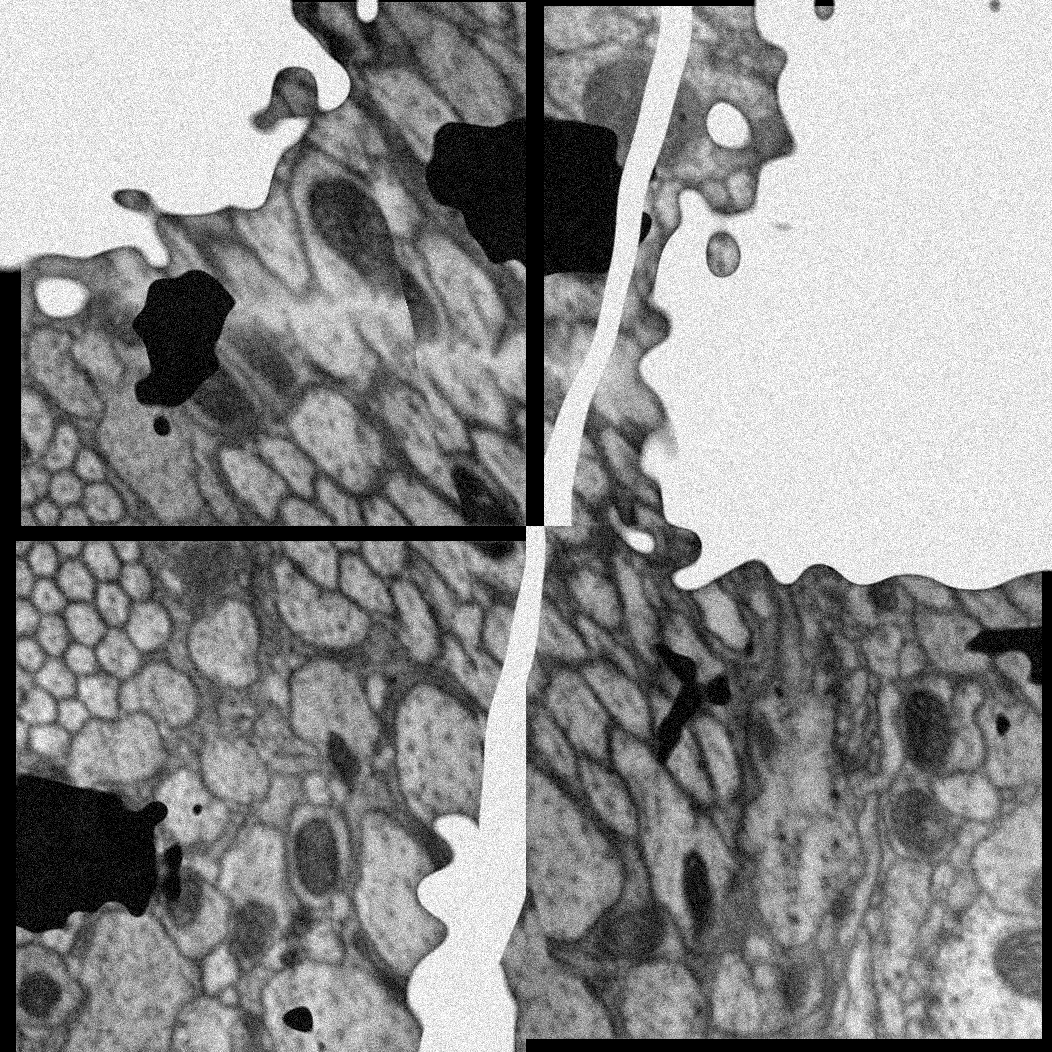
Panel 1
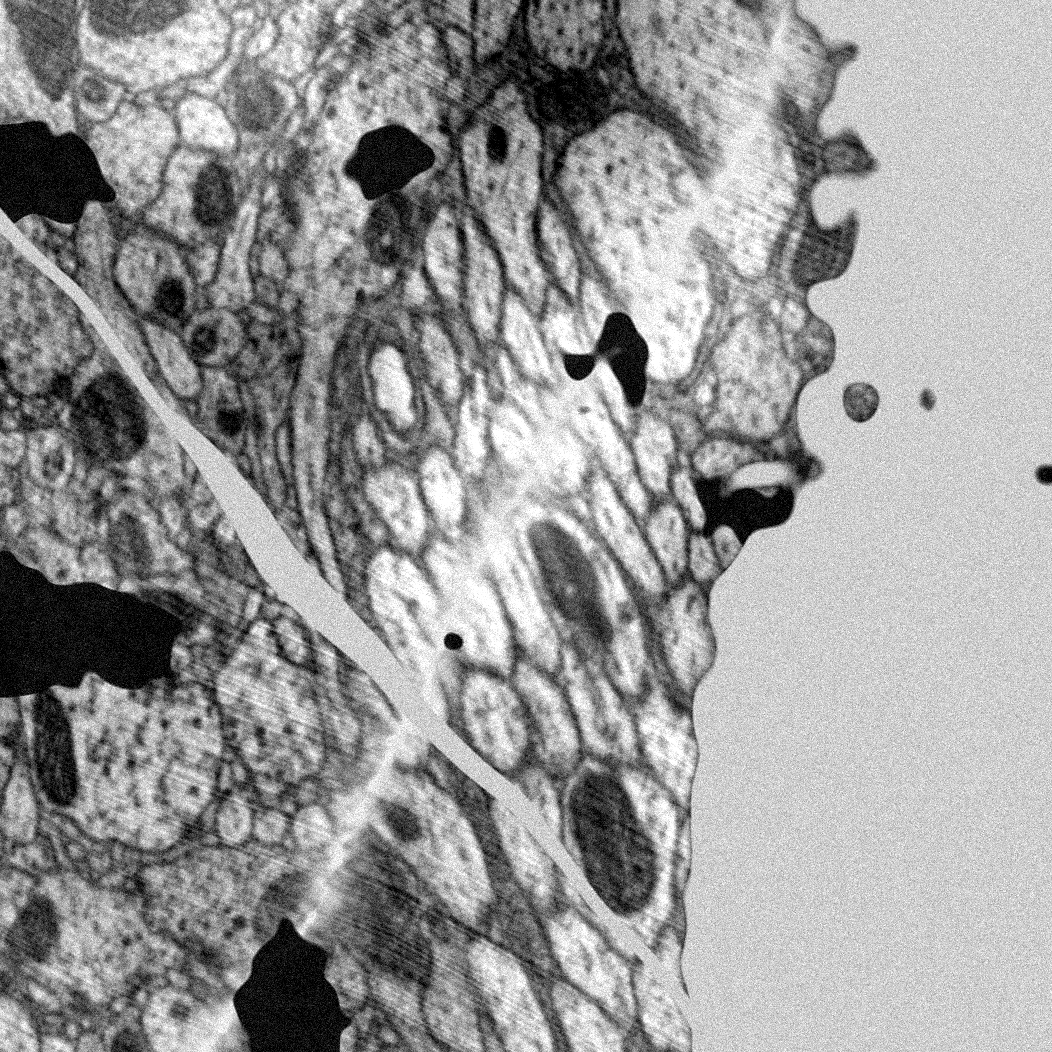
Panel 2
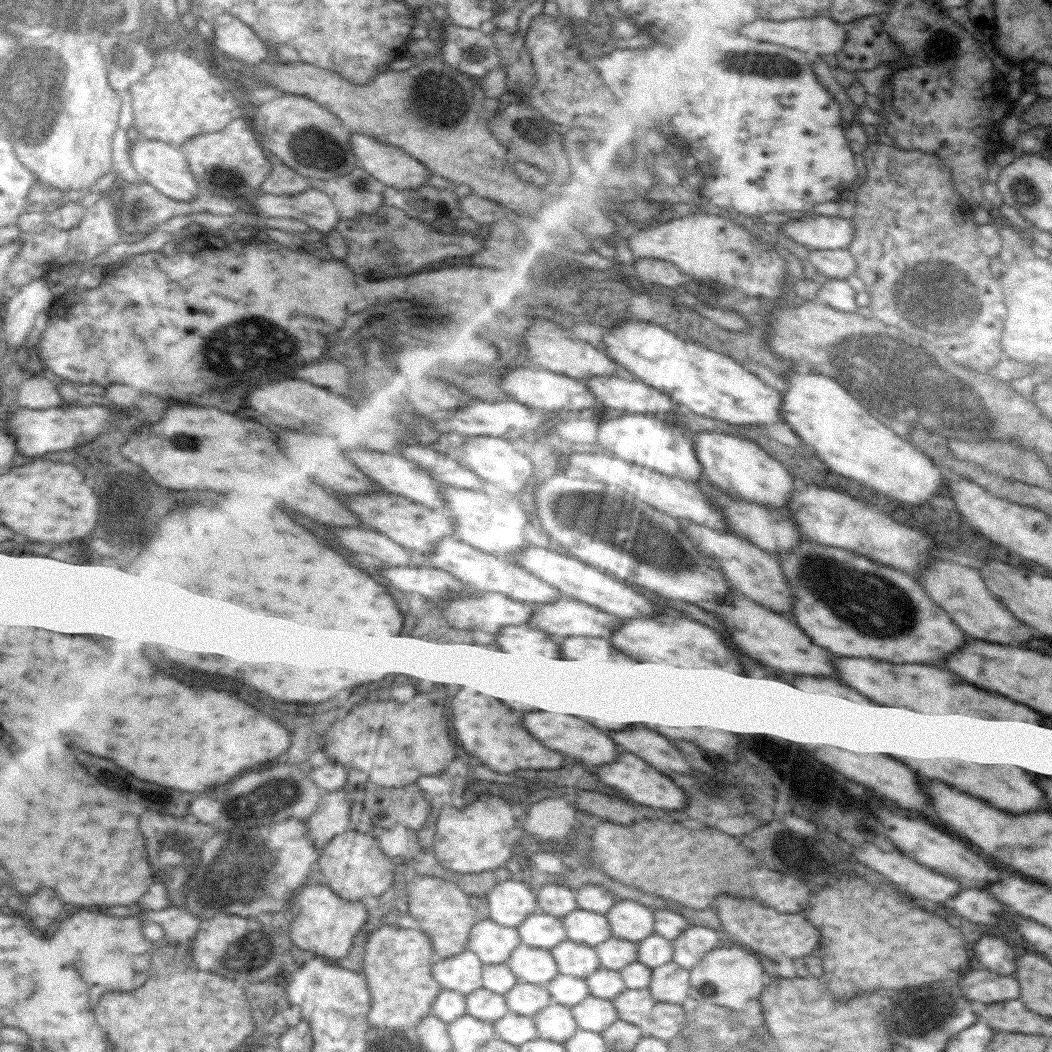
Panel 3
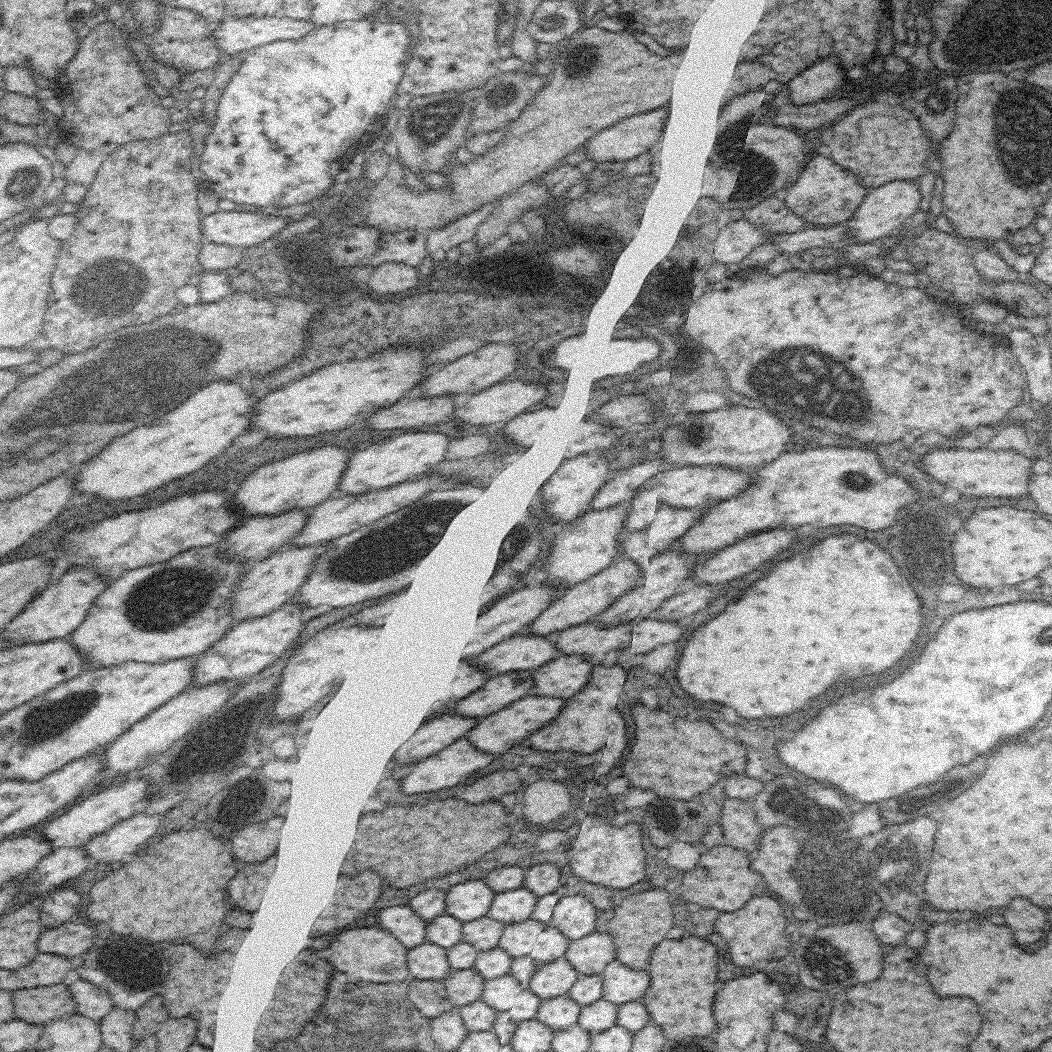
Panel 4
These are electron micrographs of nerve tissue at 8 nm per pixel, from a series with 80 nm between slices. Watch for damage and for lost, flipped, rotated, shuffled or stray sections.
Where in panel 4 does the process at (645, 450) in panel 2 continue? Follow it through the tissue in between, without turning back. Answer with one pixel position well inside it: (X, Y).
(591, 640)

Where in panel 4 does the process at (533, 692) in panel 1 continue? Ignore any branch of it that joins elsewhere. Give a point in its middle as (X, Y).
(589, 598)

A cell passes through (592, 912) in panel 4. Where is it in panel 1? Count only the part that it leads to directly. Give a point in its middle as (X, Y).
(148, 626)

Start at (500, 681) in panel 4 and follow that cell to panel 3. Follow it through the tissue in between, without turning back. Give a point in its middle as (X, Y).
(599, 653)

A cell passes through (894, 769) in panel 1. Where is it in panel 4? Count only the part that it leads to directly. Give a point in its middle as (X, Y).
(730, 246)

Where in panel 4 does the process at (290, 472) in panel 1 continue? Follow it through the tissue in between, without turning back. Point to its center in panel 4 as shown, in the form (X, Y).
(434, 735)

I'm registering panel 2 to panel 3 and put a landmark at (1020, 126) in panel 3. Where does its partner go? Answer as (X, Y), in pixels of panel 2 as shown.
(105, 1012)

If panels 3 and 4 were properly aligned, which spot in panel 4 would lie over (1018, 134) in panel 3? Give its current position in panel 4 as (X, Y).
(36, 129)

